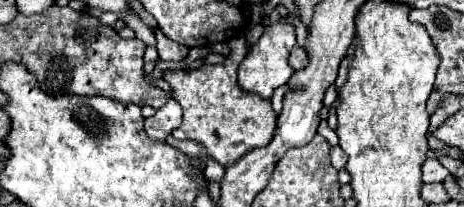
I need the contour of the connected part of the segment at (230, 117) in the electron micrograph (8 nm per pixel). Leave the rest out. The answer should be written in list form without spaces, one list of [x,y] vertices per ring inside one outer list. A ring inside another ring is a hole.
[[[244,34],[232,38],[238,44],[232,44],[230,56],[222,64],[204,64],[196,70],[166,70],[164,80],[172,88],[174,100],[182,106],[184,118],[182,124],[172,132],[178,140],[194,140],[200,142],[210,158],[220,162],[222,166],[234,164],[246,152],[266,146],[276,128],[276,112],[270,102],[258,98],[256,94],[244,94],[236,82],[238,64],[244,60],[248,46]]]

